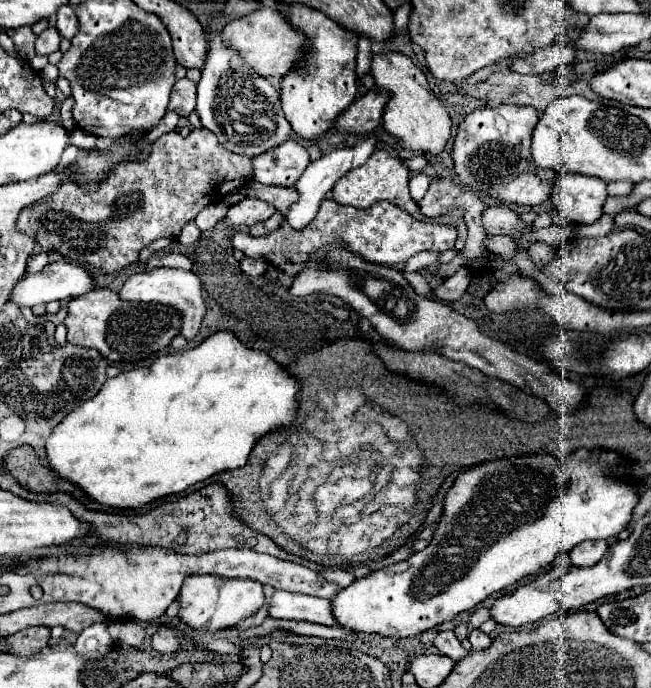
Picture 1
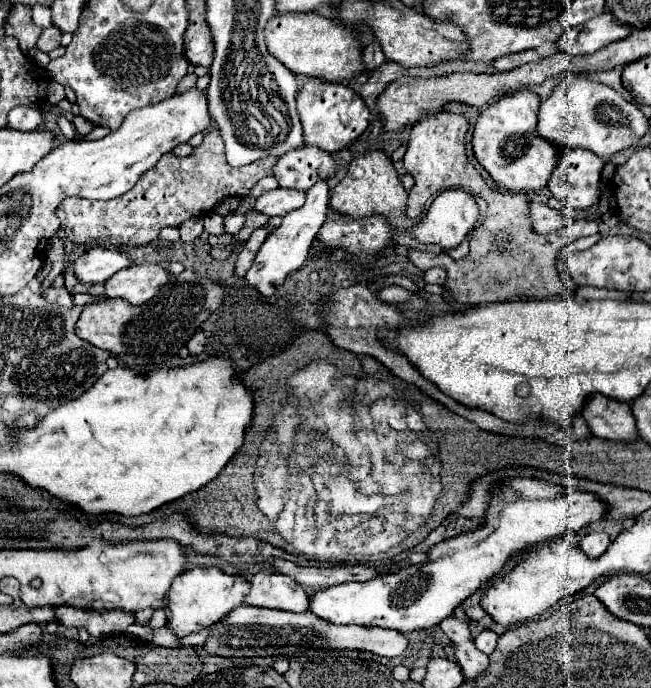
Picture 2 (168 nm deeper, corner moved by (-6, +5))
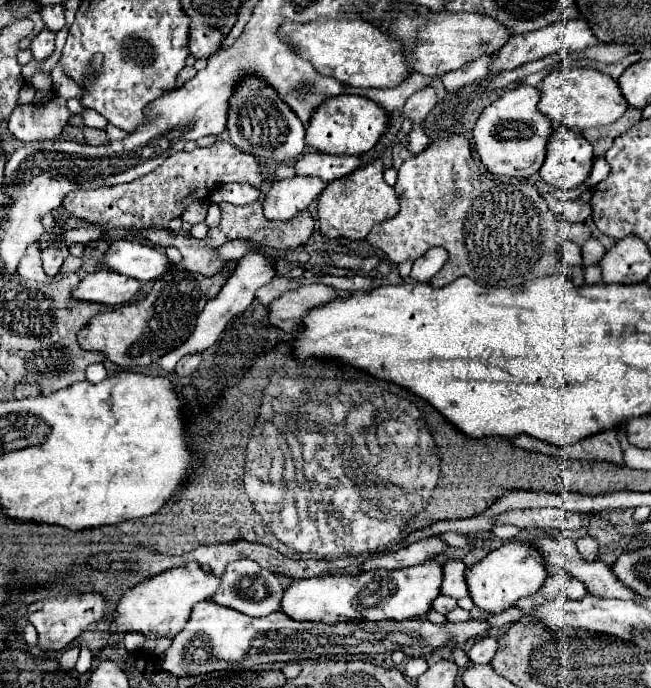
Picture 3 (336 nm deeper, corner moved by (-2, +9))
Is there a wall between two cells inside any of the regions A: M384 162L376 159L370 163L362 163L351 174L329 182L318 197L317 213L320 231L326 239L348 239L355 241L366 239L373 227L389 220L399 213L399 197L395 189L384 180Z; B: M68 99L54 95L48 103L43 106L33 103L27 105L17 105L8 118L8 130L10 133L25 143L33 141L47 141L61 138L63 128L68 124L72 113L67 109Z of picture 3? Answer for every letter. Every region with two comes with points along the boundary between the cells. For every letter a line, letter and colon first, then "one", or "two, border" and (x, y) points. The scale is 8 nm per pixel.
A: one
B: one

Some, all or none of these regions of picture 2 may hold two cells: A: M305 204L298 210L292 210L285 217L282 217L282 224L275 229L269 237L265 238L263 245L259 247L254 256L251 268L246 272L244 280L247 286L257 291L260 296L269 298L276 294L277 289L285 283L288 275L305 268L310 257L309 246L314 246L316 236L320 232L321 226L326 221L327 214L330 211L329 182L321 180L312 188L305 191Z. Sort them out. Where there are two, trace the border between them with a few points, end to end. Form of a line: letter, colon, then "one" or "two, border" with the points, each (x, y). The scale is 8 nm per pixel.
A: one

